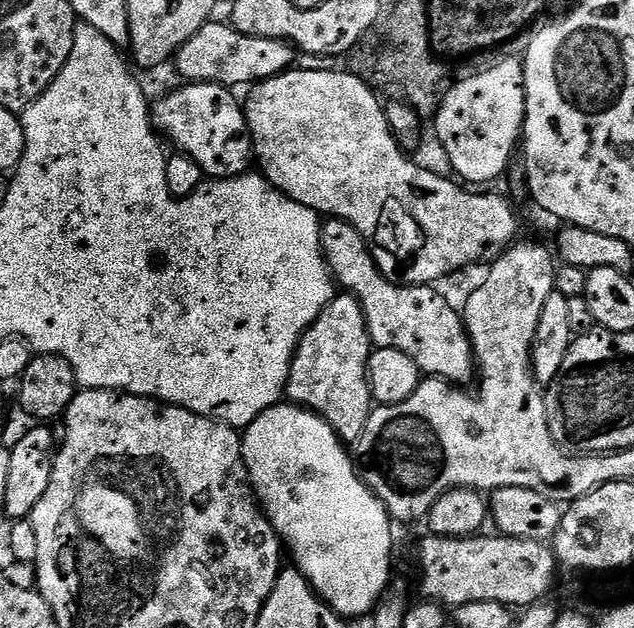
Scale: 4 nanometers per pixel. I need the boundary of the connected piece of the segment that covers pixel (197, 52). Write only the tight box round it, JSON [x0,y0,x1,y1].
[175,22,295,89]

